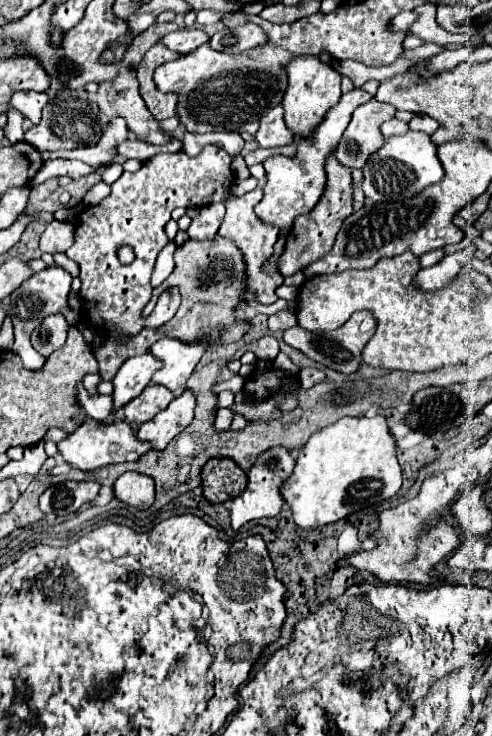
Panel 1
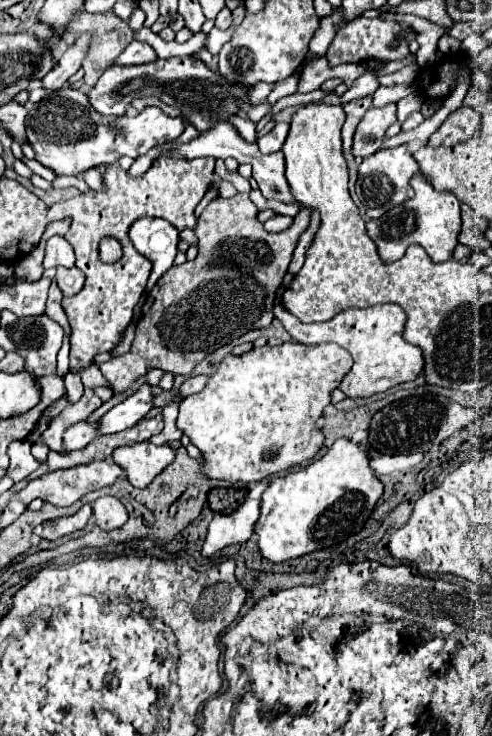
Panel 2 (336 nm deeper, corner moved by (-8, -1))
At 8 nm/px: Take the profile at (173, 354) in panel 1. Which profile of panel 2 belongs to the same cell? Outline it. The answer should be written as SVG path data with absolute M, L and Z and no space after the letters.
M150 383L140 385L140 389L124 399L122 403L114 405L102 419L100 419L100 433L102 435L112 435L118 431L124 431L138 423L146 413L152 409L154 403L154 391Z

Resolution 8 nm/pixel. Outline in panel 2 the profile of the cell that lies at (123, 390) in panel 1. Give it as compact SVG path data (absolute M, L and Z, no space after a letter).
M80 421L64 433L64 451L74 451L86 447L92 439L98 437L98 421Z

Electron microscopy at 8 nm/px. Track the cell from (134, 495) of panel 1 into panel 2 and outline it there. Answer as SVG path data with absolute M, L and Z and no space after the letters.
M106 495L106 497L96 499L92 503L92 509L94 509L96 525L100 525L104 531L118 529L118 527L122 527L128 521L126 507L122 505L120 499L116 499L112 495Z

